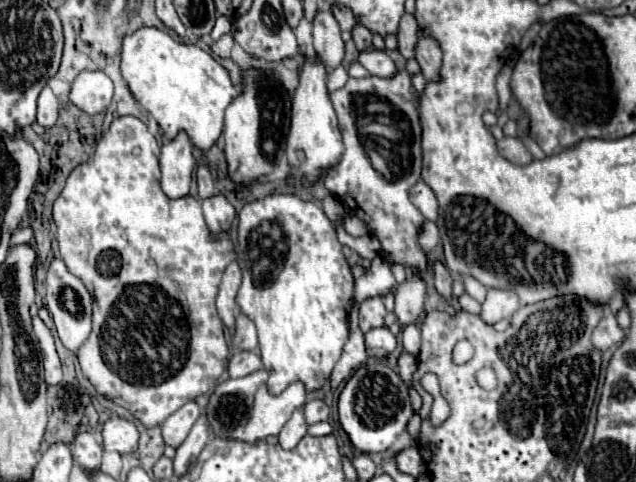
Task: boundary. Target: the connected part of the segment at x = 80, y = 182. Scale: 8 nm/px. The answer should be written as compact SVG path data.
M119 117L111 123L109 131L101 137L91 161L81 163L71 171L63 191L59 193L59 197L55 199L55 205L53 205L53 219L57 225L57 241L59 241L61 259L65 261L67 269L75 277L79 277L83 283L87 283L87 289L93 297L93 315L91 315L93 329L91 329L89 339L77 351L81 371L93 383L93 387L97 389L99 395L107 397L115 405L129 409L135 415L135 419L139 419L143 423L143 427L147 427L147 429L161 425L171 413L175 413L187 401L209 393L215 387L217 379L227 369L229 345L225 341L223 323L221 323L219 315L215 315L215 297L217 297L217 287L221 283L221 275L223 275L225 267L237 259L235 245L229 239L229 233L221 231L219 239L211 239L211 231L207 229L207 223L203 219L199 199L195 199L191 195L185 195L179 199L169 199L161 191L159 179L161 179L161 171L159 171L159 143L157 143L157 139L149 133L147 125L141 119Z

